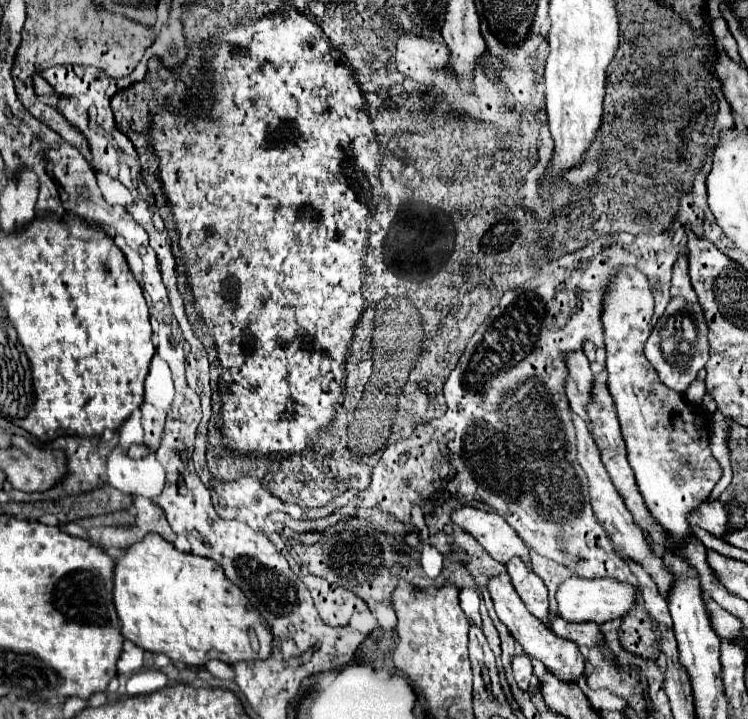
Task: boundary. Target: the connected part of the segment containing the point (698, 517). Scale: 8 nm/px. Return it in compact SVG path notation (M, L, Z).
M715 500L691 512L691 526L699 526L715 538L723 538L727 534L727 516L727 508L719 500Z

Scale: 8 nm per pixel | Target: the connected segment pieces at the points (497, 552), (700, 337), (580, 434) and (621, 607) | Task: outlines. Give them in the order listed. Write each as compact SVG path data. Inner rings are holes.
M461 506L453 510L451 520L471 534L497 562L505 564L509 558L519 556L527 566L531 566L527 546L499 514L473 506Z
M671 298L663 318L659 318L645 344L645 358L655 366L661 382L667 388L685 394L689 384L697 378L697 372L707 364L709 358L707 324L701 306L683 302L683 298Z
M573 414L573 418L575 418L575 428L577 428L577 454L579 454L579 464L583 466L583 470L587 472L587 478L589 478L591 504L593 504L593 512L597 514L597 520L599 520L601 526L607 530L607 534L611 534L615 550L619 550L621 556L639 562L639 564L651 574L651 578L653 578L655 584L659 586L659 592L665 596L665 594L667 594L667 570L663 570L663 564L659 562L659 556L655 556L655 554L649 550L649 546L647 546L647 542L645 542L645 538L643 538L641 528L635 524L631 512L627 510L627 506L625 506L625 502L623 502L623 498L621 498L621 494L619 494L617 488L613 486L613 482L611 482L611 478L609 478L609 474L607 474L603 462L601 462L599 448L597 448L597 444L593 442L593 438L589 436L589 428L585 426L585 422L583 422L577 414Z
M571 576L559 586L555 598L557 598L557 612L563 620L603 624L603 622L609 622L615 618L623 618L629 612L633 600L635 600L635 588L631 584L623 584L613 578L587 580L587 578Z

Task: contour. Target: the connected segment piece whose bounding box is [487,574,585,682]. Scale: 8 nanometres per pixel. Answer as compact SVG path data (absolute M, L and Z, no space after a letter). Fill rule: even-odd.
M507 574L489 576L487 588L489 588L489 592L491 592L491 598L493 598L495 612L497 612L499 620L509 628L509 632L513 634L513 638L523 646L523 650L525 650L529 656L535 656L537 660L541 660L549 672L557 674L559 680L577 682L577 680L583 676L585 658L583 658L583 654L579 652L579 648L575 646L575 642L553 634L539 618L535 618L535 616L525 608L525 604L521 602L521 598L517 596L517 592L515 592L513 584L509 582L509 576L507 576Z

